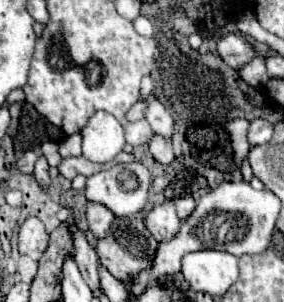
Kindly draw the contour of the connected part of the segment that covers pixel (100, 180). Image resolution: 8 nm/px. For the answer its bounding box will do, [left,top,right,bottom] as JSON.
[85,162,151,218]

